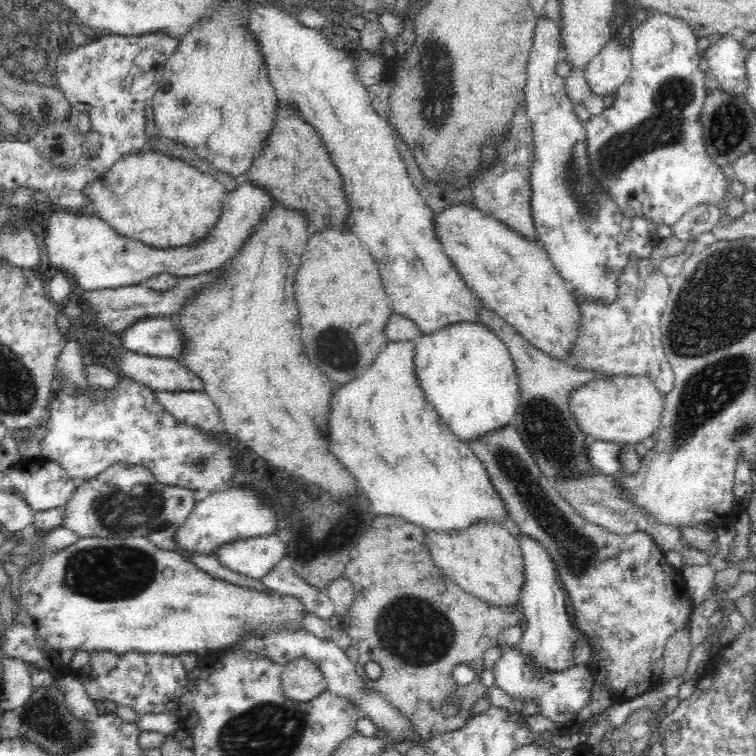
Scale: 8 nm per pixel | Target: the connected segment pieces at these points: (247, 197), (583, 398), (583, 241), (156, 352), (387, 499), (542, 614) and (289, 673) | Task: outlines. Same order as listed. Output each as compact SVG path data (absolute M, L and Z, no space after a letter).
M252 183L238 185L227 193L214 228L202 240L178 248L154 248L120 236L108 223L94 214L53 211L44 220L43 240L48 248L49 266L62 272L72 286L80 290L102 290L144 284L162 273L176 278L211 273L227 264L250 236L250 228L262 220L262 212L270 208L273 198Z
M618 375L592 379L574 388L566 396L566 403L580 431L589 439L622 445L648 442L655 435L662 416L663 399L646 377Z
M537 19L524 88L525 112L530 121L534 145L529 181L532 223L536 240L544 247L558 274L576 290L579 298L614 302L618 292L616 282L624 267L633 259L648 259L660 239L656 237L657 226L654 223L646 218L632 220L622 215L618 205L593 181L588 169L583 122L573 112L572 102L565 91L565 80L556 74L561 51L560 26L548 19Z
M170 317L138 320L120 332L120 340L126 350L144 356L176 359L182 350L182 335Z
M396 340L387 341L386 346L374 356L372 364L360 375L356 375L350 382L339 385L331 392L330 400L328 400L328 409L326 412L326 432L322 437L326 439L326 447L328 451L334 455L334 459L338 460L338 464L342 465L346 472L354 476L356 484L362 490L366 498L370 498L372 504L372 514L390 514L404 521L410 522L415 526L421 527L423 530L430 529L436 532L452 532L462 531L469 528L480 521L498 521L504 525L505 519L509 516L504 506L504 501L500 499L500 495L494 490L494 485L488 479L486 469L482 461L474 455L468 443L462 441L456 436L450 427L444 422L444 419L438 414L434 405L426 398L425 392L420 388L417 381L417 373L415 368L415 356L418 340Z
M519 532L516 538L522 554L522 563L524 563L524 585L521 587L517 605L520 606L527 626L517 644L520 653L530 657L533 664L543 672L579 669L573 649L582 634L570 620L566 607L566 593L558 586L553 560L542 542L528 535L522 535L522 532Z
M297 657L283 666L281 687L290 700L306 702L325 692L327 681L316 664L306 657Z

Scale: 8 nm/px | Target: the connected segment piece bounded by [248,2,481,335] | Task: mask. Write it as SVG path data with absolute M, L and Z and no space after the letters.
M254 2L249 10L248 29L262 49L261 54L278 103L292 107L298 116L316 129L323 140L329 159L342 180L342 191L348 203L345 224L372 252L392 312L416 324L424 335L444 329L450 324L479 322L476 316L481 300L470 292L442 251L442 245L434 235L433 210L410 181L405 162L394 140L393 127L387 119L374 111L367 87L358 82L354 60L347 50L332 48L330 40L322 38L320 31L305 28L298 23L298 19L276 5Z

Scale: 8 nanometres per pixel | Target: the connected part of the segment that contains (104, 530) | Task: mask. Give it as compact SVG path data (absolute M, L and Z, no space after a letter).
M116 462L98 476L77 482L72 496L63 507L63 522L60 528L76 533L79 540L146 538L157 548L181 554L213 578L248 589L268 590L261 582L223 567L215 556L190 553L178 545L176 536L188 520L193 504L194 491L160 484L143 466Z

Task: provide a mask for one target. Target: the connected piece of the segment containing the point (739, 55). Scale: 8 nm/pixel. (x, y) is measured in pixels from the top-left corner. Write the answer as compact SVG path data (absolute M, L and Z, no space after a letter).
M731 34L718 37L707 49L705 59L719 88L733 97L745 96L748 86L746 60L748 50Z

